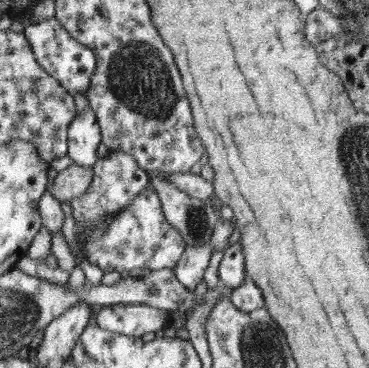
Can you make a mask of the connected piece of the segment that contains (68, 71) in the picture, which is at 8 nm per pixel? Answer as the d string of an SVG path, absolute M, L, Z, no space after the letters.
M55 16L41 19L38 23L27 26L24 33L43 70L67 87L68 94L80 94L80 96L86 97L86 92L90 88L90 78L97 66L97 57L94 52L72 38Z

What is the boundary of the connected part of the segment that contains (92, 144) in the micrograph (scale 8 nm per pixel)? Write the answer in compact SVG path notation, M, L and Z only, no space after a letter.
M90 107L84 108L72 122L70 129L67 131L67 138L70 139L67 143L67 155L73 160L73 164L84 166L84 168L91 168L98 163L99 159L96 155L96 150L98 150L98 146L100 146L102 141L102 128L99 126L99 120L96 118L94 111Z

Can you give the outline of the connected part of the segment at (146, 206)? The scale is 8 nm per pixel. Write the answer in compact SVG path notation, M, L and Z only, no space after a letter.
M151 184L146 185L137 198L120 209L114 217L106 217L88 229L86 237L86 257L89 263L98 266L104 273L120 272L125 276L139 273L142 268L152 271L172 269L186 248L187 244L180 232L168 224L159 195Z

